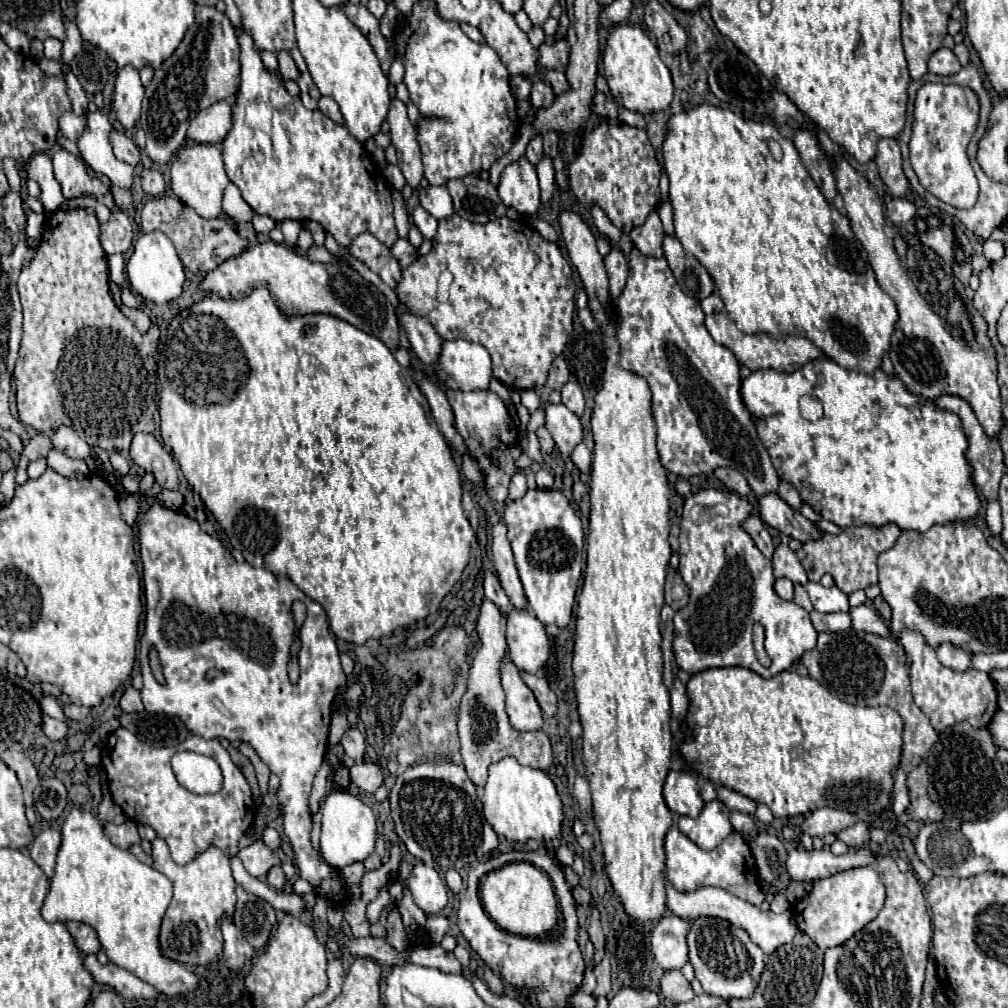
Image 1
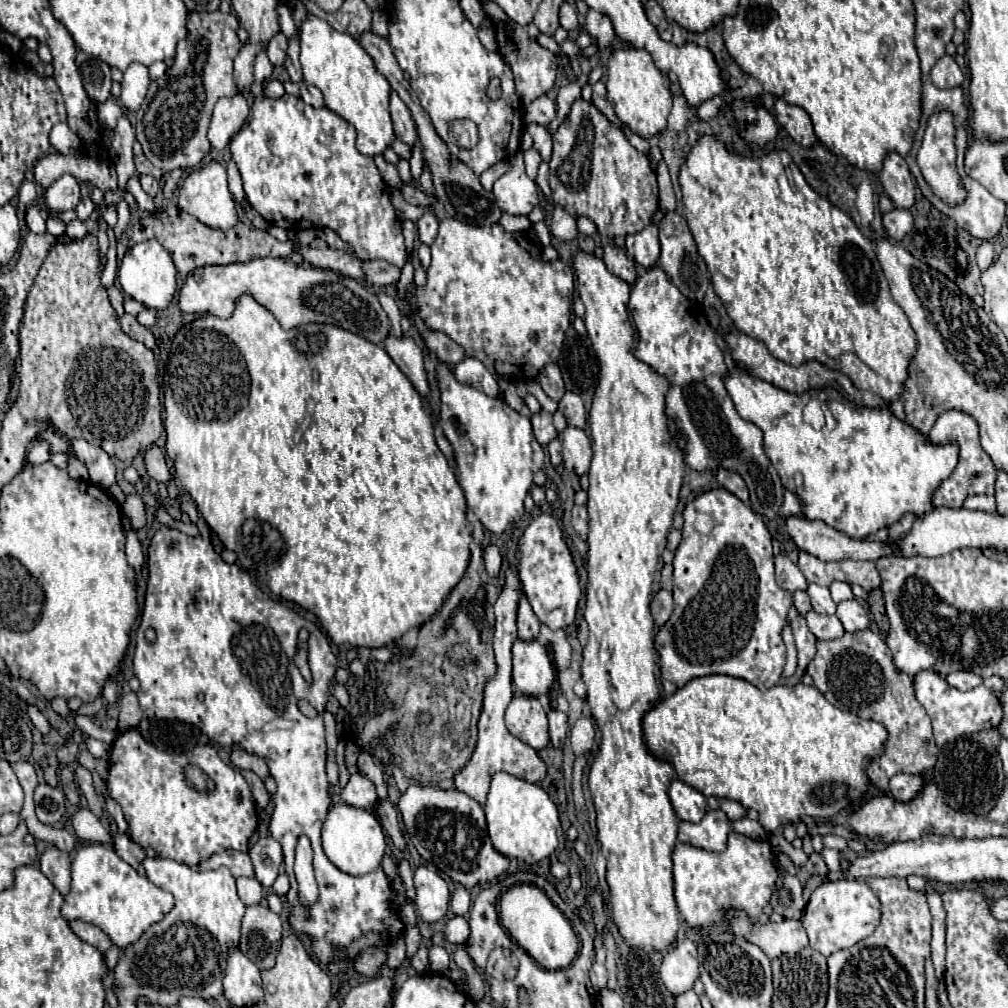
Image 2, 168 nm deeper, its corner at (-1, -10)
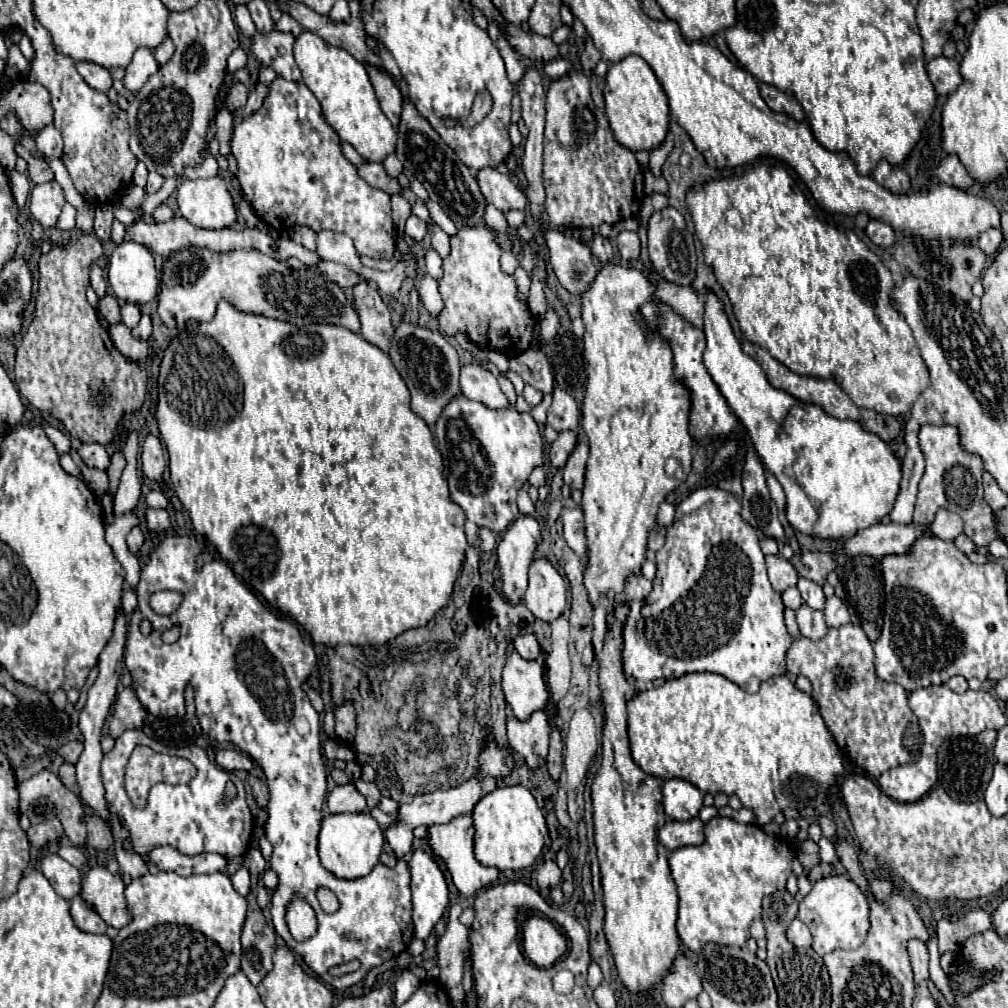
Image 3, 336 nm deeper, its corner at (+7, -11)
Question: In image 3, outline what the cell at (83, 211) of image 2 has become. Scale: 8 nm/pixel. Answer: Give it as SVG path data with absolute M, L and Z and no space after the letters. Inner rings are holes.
M66 203L64 205L56 228L64 230L64 232L74 229L74 208L72 208L71 204Z

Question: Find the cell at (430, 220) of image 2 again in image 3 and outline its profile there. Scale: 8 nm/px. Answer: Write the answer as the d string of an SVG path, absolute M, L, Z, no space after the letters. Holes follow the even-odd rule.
M410 216L410 218L406 220L406 234L408 234L410 238L414 238L414 240L420 242L420 240L426 236L426 230L428 230L428 224L422 222L420 218Z

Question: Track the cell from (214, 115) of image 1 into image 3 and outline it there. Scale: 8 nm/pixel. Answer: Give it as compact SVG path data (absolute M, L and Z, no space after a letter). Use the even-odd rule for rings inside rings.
M236 84L236 86L232 88L232 92L230 92L228 108L230 108L230 110L234 110L234 108L244 106L244 104L246 104L246 100L248 100L248 94L250 94L250 90L248 90L248 86L246 86L246 84Z

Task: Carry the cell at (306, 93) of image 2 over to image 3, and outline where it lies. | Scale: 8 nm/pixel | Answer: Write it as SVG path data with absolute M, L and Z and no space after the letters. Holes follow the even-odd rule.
M276 28L270 32L256 32L250 38L252 56L262 66L270 66L286 80L300 80L302 76L292 56L292 44L294 44L294 34L280 32Z

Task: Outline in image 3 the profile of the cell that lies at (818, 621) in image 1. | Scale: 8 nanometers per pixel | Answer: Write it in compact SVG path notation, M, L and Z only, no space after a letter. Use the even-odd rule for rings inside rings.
M802 604L796 610L796 622L798 622L800 634L810 638L810 640L820 640L826 634L826 628L828 628L826 622L824 622L822 612L810 608L808 604Z

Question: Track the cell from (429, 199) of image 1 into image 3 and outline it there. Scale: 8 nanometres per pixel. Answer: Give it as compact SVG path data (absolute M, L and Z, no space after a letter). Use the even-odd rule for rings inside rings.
M364 162L360 166L356 166L358 176L362 180L366 180L370 186L380 188L388 194L398 194L400 192L400 184L396 180L390 180L390 176L386 176L386 170L382 164L374 164L374 162Z

